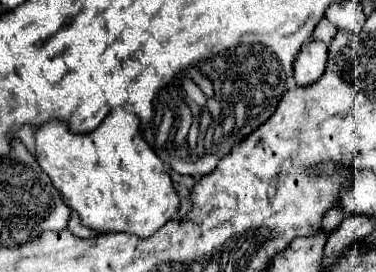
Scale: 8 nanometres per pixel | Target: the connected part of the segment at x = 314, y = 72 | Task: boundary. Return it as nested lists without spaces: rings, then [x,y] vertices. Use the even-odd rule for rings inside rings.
[[[308,41],[294,61],[296,85],[308,87],[316,83],[326,71],[326,61],[328,61],[328,47],[320,41]]]

